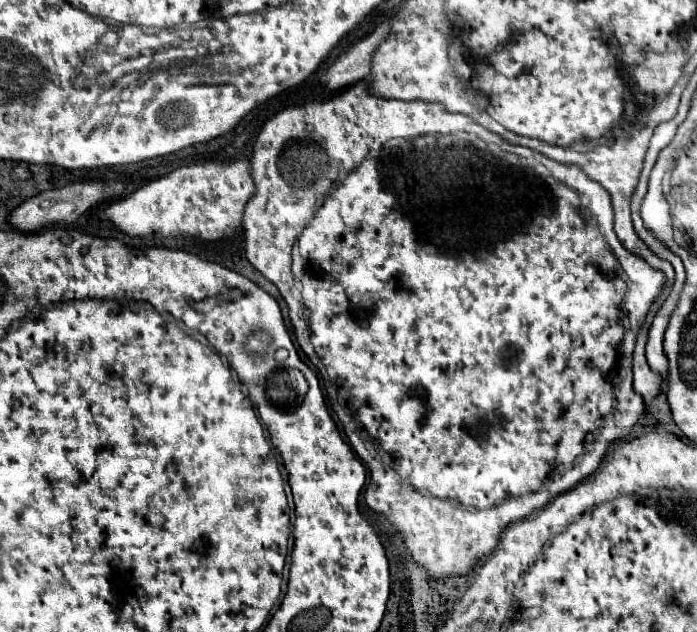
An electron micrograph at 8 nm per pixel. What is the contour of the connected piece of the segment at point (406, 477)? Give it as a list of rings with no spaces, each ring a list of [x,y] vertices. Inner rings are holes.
[[[357,82],[357,86],[351,86],[351,88],[347,88],[347,90],[343,90],[343,92],[341,92],[341,94],[337,94],[337,96],[333,96],[333,98],[325,98],[325,100],[307,100],[307,102],[305,102],[305,104],[301,104],[301,106],[291,106],[291,108],[285,108],[285,110],[281,110],[281,112],[279,112],[279,114],[275,114],[275,116],[273,116],[273,118],[269,118],[269,120],[267,120],[267,122],[265,122],[265,126],[263,126],[263,128],[261,128],[261,132],[259,132],[259,136],[257,136],[257,142],[255,142],[255,146],[253,146],[253,158],[251,158],[251,162],[253,162],[253,180],[255,180],[255,188],[257,188],[257,190],[255,190],[255,196],[253,196],[253,198],[251,198],[251,200],[249,200],[249,202],[247,202],[247,206],[245,206],[245,218],[243,218],[243,240],[245,240],[245,256],[247,256],[247,260],[249,260],[249,262],[251,262],[251,264],[253,264],[253,266],[255,266],[255,268],[257,268],[257,270],[259,270],[259,272],[261,272],[261,274],[263,274],[263,276],[265,276],[265,278],[267,278],[267,280],[269,280],[269,282],[271,282],[271,284],[275,284],[275,286],[277,286],[277,290],[279,290],[279,294],[281,294],[281,296],[283,296],[283,300],[285,300],[285,302],[287,302],[287,308],[289,308],[289,320],[291,320],[291,326],[293,326],[293,330],[295,330],[295,336],[297,336],[297,342],[299,342],[299,346],[301,346],[301,350],[303,350],[303,352],[305,352],[305,354],[307,354],[307,358],[313,358],[313,356],[319,356],[319,358],[321,358],[321,362],[322,362],[322,363],[323,363],[323,364],[319,364],[319,366],[323,366],[323,365],[324,365],[324,366],[325,366],[325,370],[326,370],[326,373],[327,373],[327,378],[328,378],[328,379],[329,379],[329,380],[330,380],[330,381],[331,381],[331,382],[332,382],[332,383],[333,383],[333,385],[332,385],[332,386],[327,386],[327,398],[329,398],[329,402],[331,402],[331,408],[333,408],[333,412],[335,412],[335,414],[337,414],[337,418],[339,418],[339,420],[341,420],[341,424],[343,424],[343,430],[345,430],[345,434],[347,434],[347,438],[349,438],[349,443],[350,443],[350,445],[351,445],[351,447],[352,447],[352,448],[353,448],[353,450],[355,450],[355,452],[357,452],[357,456],[359,456],[359,458],[361,458],[361,460],[363,460],[363,462],[365,462],[365,464],[367,464],[367,468],[369,468],[369,472],[371,472],[371,480],[369,480],[369,486],[367,486],[367,490],[365,490],[365,502],[367,502],[367,506],[369,506],[369,508],[371,508],[371,510],[375,510],[375,512],[379,512],[379,514],[383,514],[383,516],[385,516],[385,518],[387,518],[387,520],[389,520],[389,522],[391,522],[391,524],[393,524],[393,528],[395,528],[395,530],[397,530],[397,534],[399,534],[399,536],[401,536],[401,540],[403,540],[403,544],[405,544],[405,546],[407,546],[407,550],[409,550],[409,554],[411,554],[411,558],[413,558],[413,560],[415,560],[415,562],[417,562],[417,564],[419,564],[419,566],[421,566],[421,568],[423,568],[423,570],[425,570],[425,572],[427,572],[427,574],[429,574],[429,576],[431,576],[431,578],[435,578],[435,580],[439,580],[439,578],[447,578],[447,576],[463,576],[463,574],[469,574],[469,570],[471,570],[471,568],[473,568],[473,566],[475,566],[475,564],[477,564],[477,560],[479,560],[479,558],[483,558],[483,556],[487,556],[487,554],[491,554],[491,552],[493,552],[493,550],[495,550],[495,548],[497,548],[497,544],[499,544],[499,536],[501,536],[501,532],[503,532],[503,530],[505,530],[505,528],[507,528],[507,526],[509,526],[509,524],[511,524],[511,522],[517,522],[517,520],[521,520],[521,518],[525,518],[525,516],[529,516],[529,514],[533,514],[533,512],[535,512],[535,510],[539,510],[539,508],[543,508],[543,506],[545,506],[545,504],[547,504],[547,502],[549,502],[549,500],[553,500],[553,498],[555,498],[555,496],[557,496],[557,494],[561,494],[561,492],[567,492],[567,490],[569,490],[569,488],[573,488],[573,486],[575,486],[575,484],[578,484],[578,483],[579,483],[579,482],[580,482],[580,481],[582,481],[582,480],[585,480],[585,478],[587,478],[587,476],[591,476],[591,474],[593,474],[593,472],[596,472],[596,471],[597,471],[597,468],[598,468],[598,467],[599,467],[599,465],[600,465],[600,463],[601,463],[601,461],[602,461],[602,460],[603,460],[603,456],[605,456],[605,452],[607,452],[607,448],[609,448],[609,446],[611,446],[611,444],[613,444],[613,442],[615,442],[615,440],[617,440],[617,438],[627,438],[627,436],[629,436],[629,432],[631,432],[631,428],[633,428],[633,426],[635,426],[635,424],[637,424],[637,420],[639,420],[639,418],[641,418],[641,414],[643,414],[643,412],[645,412],[645,404],[643,404],[643,398],[641,398],[641,396],[639,396],[639,394],[635,394],[635,390],[633,390],[633,371],[632,371],[632,360],[633,360],[633,352],[634,352],[634,348],[635,348],[635,343],[636,343],[636,339],[637,339],[637,335],[638,335],[638,332],[639,332],[639,328],[641,328],[641,326],[643,326],[643,322],[645,322],[645,316],[647,316],[647,312],[649,312],[649,308],[651,308],[651,304],[653,304],[653,302],[655,302],[655,298],[657,298],[657,296],[659,296],[659,292],[661,292],[661,288],[663,288],[663,284],[665,284],[665,274],[663,274],[663,272],[659,272],[659,270],[653,270],[653,268],[649,268],[649,264],[647,264],[647,262],[645,262],[645,260],[641,260],[641,258],[637,258],[637,256],[635,256],[635,254],[631,254],[631,252],[629,252],[629,250],[625,250],[625,248],[623,248],[623,244],[621,244],[621,242],[619,242],[619,238],[617,238],[617,234],[615,234],[615,230],[613,230],[613,208],[611,208],[611,198],[609,198],[609,194],[607,194],[607,192],[605,192],[605,188],[603,188],[603,186],[601,186],[601,184],[599,184],[599,182],[595,182],[595,180],[591,180],[591,178],[589,178],[589,176],[587,176],[587,174],[585,174],[585,172],[583,172],[583,170],[581,170],[581,168],[579,168],[579,166],[567,166],[567,164],[559,164],[559,162],[555,162],[555,160],[549,160],[549,158],[547,158],[547,156],[543,156],[543,154],[539,154],[539,152],[535,152],[535,150],[533,150],[533,149],[530,149],[530,148],[524,148],[524,147],[522,147],[522,146],[515,146],[515,145],[511,145],[511,144],[509,144],[509,143],[508,143],[508,142],[505,142],[505,140],[504,140],[504,139],[502,139],[502,138],[501,138],[501,137],[500,137],[500,136],[499,136],[499,135],[497,135],[497,134],[495,134],[495,133],[492,133],[492,132],[490,132],[490,131],[488,131],[488,130],[486,130],[486,129],[485,129],[485,128],[483,128],[483,127],[482,127],[482,126],[480,126],[480,125],[479,125],[479,124],[477,124],[477,122],[473,122],[473,120],[471,120],[471,118],[469,118],[469,116],[465,116],[465,114],[451,114],[451,112],[447,112],[447,110],[445,110],[445,108],[443,108],[443,106],[441,106],[441,104],[435,104],[435,102],[433,102],[433,104],[427,104],[427,102],[421,102],[421,100],[415,100],[415,102],[401,102],[401,100],[381,100],[381,98],[379,98],[379,96],[373,96],[373,94],[369,94],[369,92],[367,92],[367,88],[365,88],[365,82]],[[323,196],[325,196],[325,198],[324,198],[324,199],[323,199],[323,201],[322,201],[322,202],[321,202],[321,205],[320,205],[320,206],[319,206],[319,207],[318,207],[318,208],[317,208],[317,210],[316,210],[316,212],[315,212],[315,204],[317,204],[317,200],[319,200],[319,198],[323,198]],[[334,385],[337,385],[337,386],[339,386],[339,398],[341,398],[341,400],[345,400],[345,404],[347,404],[347,408],[349,408],[349,410],[351,410],[351,414],[353,414],[353,418],[355,418],[355,422],[357,422],[357,424],[353,424],[353,418],[351,418],[351,416],[349,416],[349,412],[347,412],[347,408],[345,408],[345,406],[341,406],[341,402],[339,402],[339,398],[337,398],[337,390],[335,390],[335,388],[333,388],[333,386],[334,386]]]

